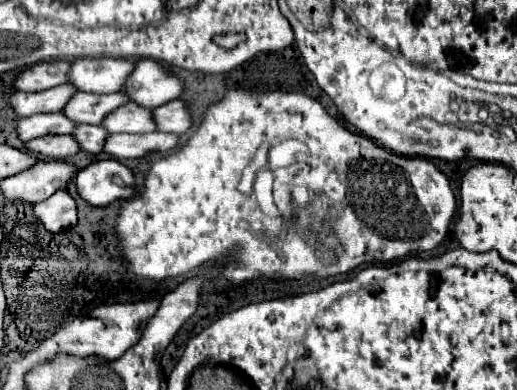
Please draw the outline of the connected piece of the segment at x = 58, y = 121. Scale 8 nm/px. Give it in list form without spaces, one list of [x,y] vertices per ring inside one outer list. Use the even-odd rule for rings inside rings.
[[[61,111],[49,113],[49,115],[31,115],[31,117],[17,121],[17,133],[23,141],[31,141],[31,139],[45,137],[45,135],[73,133],[73,127],[77,127],[77,123],[65,119]]]

